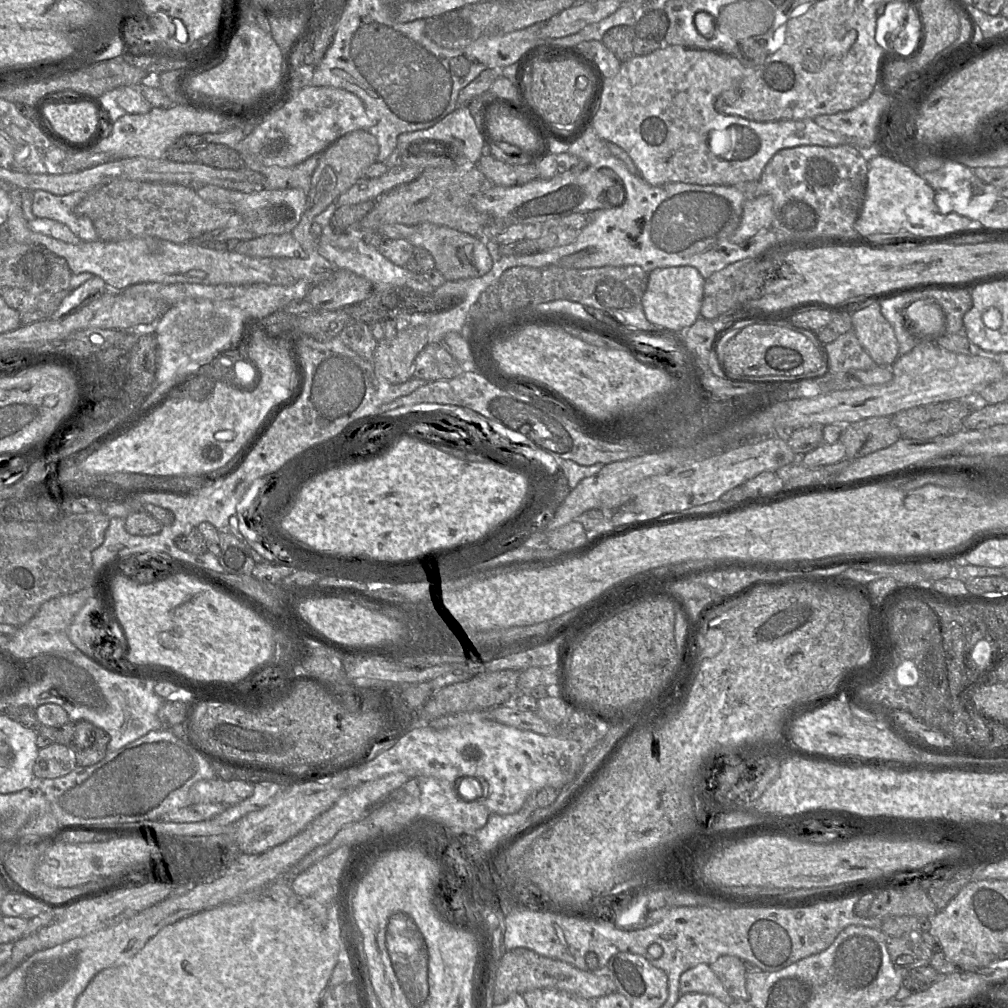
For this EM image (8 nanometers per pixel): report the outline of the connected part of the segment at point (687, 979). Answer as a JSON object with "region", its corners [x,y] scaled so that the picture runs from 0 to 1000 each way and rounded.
{"region":[[[693,956],[676,967],[675,986],[683,985],[706,987],[721,997],[729,994],[702,956]]]}

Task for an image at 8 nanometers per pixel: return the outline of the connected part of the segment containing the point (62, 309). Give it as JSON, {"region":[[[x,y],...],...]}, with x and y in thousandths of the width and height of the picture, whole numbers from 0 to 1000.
{"region":[[[97,274],[88,277],[77,286],[71,288],[62,299],[59,306],[51,313],[59,316],[75,311],[89,300],[100,295],[108,287],[103,278]]]}

